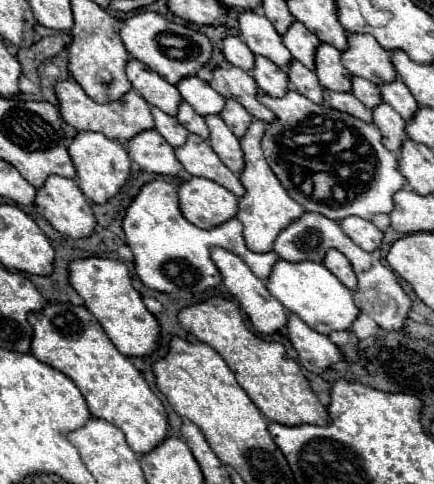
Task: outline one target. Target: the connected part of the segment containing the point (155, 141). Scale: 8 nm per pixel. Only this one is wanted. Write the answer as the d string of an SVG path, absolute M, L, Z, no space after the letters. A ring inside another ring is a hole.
M156 130L140 132L126 148L130 158L146 172L176 176L182 170L182 164L174 156L174 148Z

